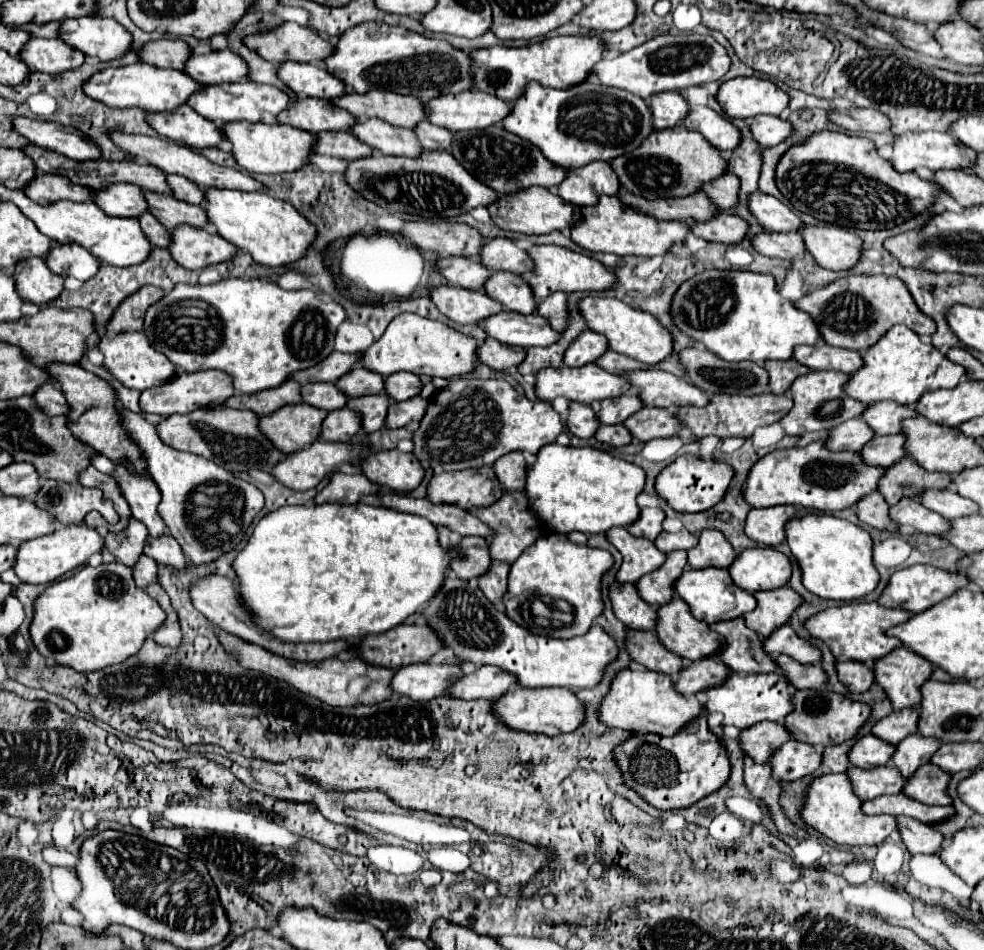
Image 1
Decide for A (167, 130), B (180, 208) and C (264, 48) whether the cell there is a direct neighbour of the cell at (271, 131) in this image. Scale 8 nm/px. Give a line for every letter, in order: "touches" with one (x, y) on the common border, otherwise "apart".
A: touches (222, 135)
B: apart
C: apart

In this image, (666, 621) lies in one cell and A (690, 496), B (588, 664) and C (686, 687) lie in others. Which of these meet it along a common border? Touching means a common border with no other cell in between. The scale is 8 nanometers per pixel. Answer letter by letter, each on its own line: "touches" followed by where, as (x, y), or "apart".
A: apart
B: apart
C: touches (701, 659)

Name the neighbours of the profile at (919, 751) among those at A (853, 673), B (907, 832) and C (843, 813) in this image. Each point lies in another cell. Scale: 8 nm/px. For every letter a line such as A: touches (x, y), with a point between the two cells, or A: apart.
A: apart
B: apart
C: apart

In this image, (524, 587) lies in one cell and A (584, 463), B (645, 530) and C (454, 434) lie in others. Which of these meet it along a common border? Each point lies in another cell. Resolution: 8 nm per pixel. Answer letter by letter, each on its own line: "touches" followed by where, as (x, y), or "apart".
A: touches (560, 533)
B: apart
C: apart

